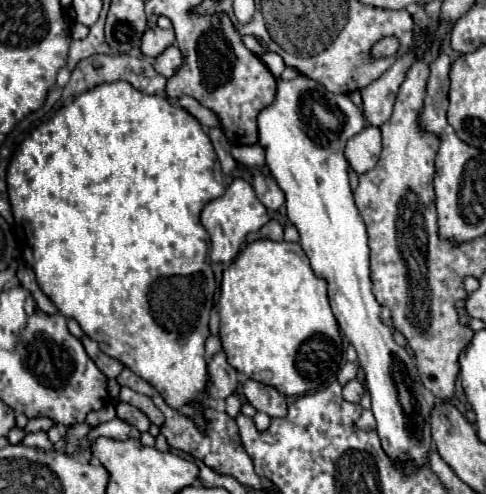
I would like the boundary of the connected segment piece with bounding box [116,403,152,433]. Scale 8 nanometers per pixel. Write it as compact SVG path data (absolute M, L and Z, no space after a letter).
M118 403L116 405L116 413L118 413L118 417L122 419L122 421L126 421L126 423L130 423L130 425L134 425L138 431L142 431L142 433L146 433L148 429L150 429L150 419L140 411L140 409L136 409L136 407L132 407L132 405L128 405L128 403Z

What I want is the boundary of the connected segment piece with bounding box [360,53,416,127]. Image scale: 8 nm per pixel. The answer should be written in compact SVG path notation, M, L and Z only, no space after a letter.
M408 53L402 59L396 59L396 63L380 79L376 79L374 83L370 83L366 89L360 91L364 101L362 113L368 125L380 127L384 121L390 119L398 87L404 81L404 75L414 59L416 59L414 53Z

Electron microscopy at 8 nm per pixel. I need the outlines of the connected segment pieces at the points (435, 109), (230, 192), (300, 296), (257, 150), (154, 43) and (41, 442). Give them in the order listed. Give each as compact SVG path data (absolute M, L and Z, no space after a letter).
M440 53L430 67L428 93L424 99L424 111L420 115L422 127L432 133L440 133L448 125L446 123L448 89L450 89L448 71L450 71L450 59L448 59L448 55Z
M234 179L222 197L210 201L202 209L200 221L210 235L210 261L212 263L230 263L238 255L246 235L252 231L258 231L262 225L266 225L270 221L270 217L266 213L266 207L256 199L252 185L244 179Z
M258 239L250 245L246 245L240 255L234 259L230 267L223 272L222 287L220 287L220 301L218 301L218 309L220 309L220 339L222 339L222 347L224 353L228 357L228 363L238 371L248 375L250 379L264 383L264 385L272 385L276 387L282 395L286 397L298 397L304 395L308 391L316 391L320 387L324 387L326 379L330 375L336 375L340 369L340 359L342 359L342 337L340 337L340 329L338 323L330 311L330 303L328 303L328 295L326 295L326 281L318 279L308 263L306 253L302 251L300 243L286 243L286 241L270 241L270 239Z
M244 145L232 147L232 157L244 167L262 167L264 165L264 149L260 145Z
M146 29L142 35L142 43L140 49L144 55L148 57L158 57L166 47L170 47L176 41L174 31L172 29Z
M39 431L37 433L28 433L24 437L22 444L28 447L35 447L47 451L52 451L54 449L53 443L48 440L48 436L45 431Z

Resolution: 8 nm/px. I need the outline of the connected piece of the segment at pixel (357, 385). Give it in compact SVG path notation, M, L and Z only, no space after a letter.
M352 379L344 385L344 399L346 401L352 401L352 403L358 403L364 395L364 385L358 381L358 379Z

